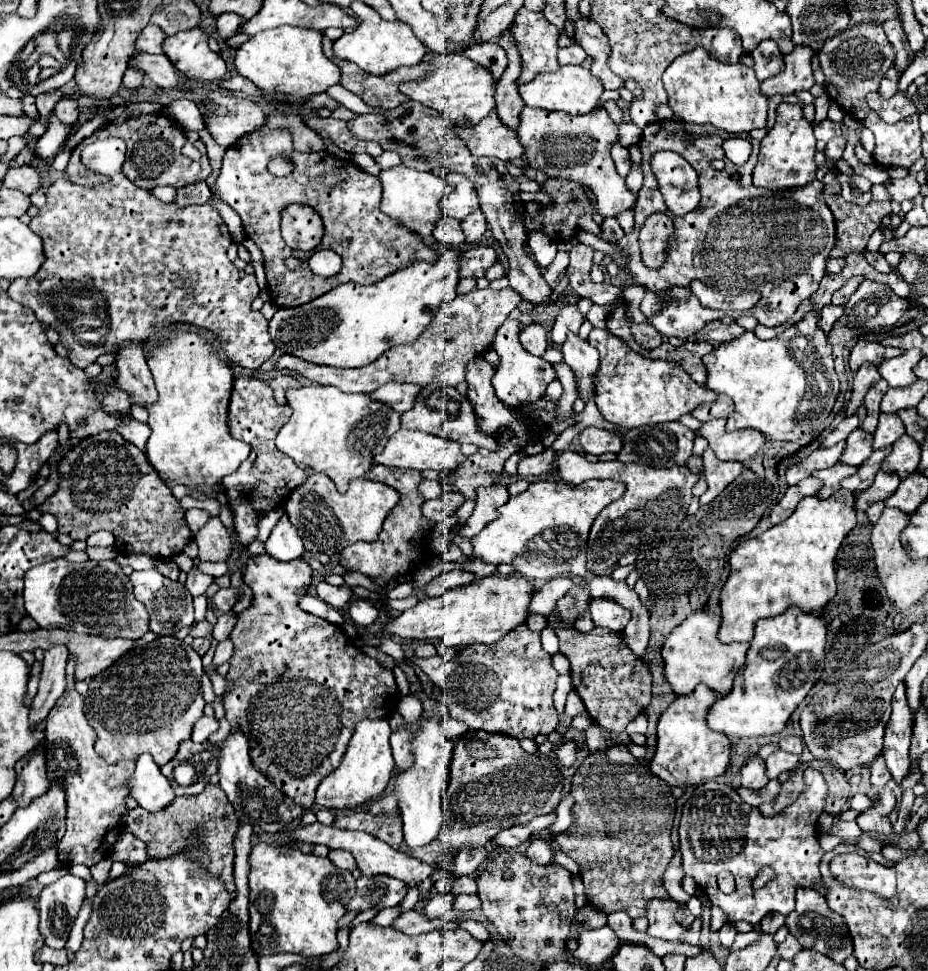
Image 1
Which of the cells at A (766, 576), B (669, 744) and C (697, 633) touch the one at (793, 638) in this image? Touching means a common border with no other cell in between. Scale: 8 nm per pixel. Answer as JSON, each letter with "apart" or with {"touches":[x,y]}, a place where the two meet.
{"A":{"touches":[780,614]},"B":{"touches":[707,722]},"C":{"touches":[737,670]}}

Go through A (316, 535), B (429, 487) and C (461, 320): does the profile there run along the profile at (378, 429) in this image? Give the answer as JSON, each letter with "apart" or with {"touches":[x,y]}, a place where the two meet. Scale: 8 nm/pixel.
{"A":{"touches":[330,479]},"B":"apart","C":{"touches":[339,388]}}

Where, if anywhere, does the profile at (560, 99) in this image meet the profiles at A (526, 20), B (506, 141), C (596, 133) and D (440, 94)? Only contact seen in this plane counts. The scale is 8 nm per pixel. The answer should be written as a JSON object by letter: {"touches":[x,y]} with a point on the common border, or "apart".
{"A":{"touches":[539,74]},"B":"apart","C":{"touches":[561,111]},"D":"apart"}

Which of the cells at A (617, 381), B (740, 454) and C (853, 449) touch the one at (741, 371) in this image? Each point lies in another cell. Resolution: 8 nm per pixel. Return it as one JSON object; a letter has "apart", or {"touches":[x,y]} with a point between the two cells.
{"A":{"touches":[710,389]},"B":{"touches":[744,428]},"C":"apart"}

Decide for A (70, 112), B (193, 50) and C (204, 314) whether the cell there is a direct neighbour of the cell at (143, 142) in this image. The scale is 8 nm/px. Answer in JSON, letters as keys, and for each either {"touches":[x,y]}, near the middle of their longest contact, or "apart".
{"A":"apart","B":"apart","C":{"touches":[134,183]}}

